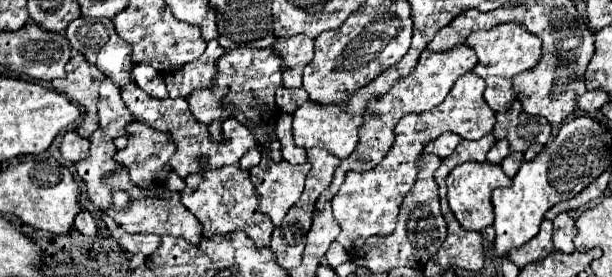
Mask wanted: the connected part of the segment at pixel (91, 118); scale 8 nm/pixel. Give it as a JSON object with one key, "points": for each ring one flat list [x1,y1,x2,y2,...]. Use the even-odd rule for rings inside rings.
{"points":[[77,53,67,63,67,77,51,81,53,89,67,95,73,103,77,103,83,111,83,121,77,127,81,137,91,137,97,129,97,101,99,101,99,85,103,81,103,73,91,65,81,53]]}

